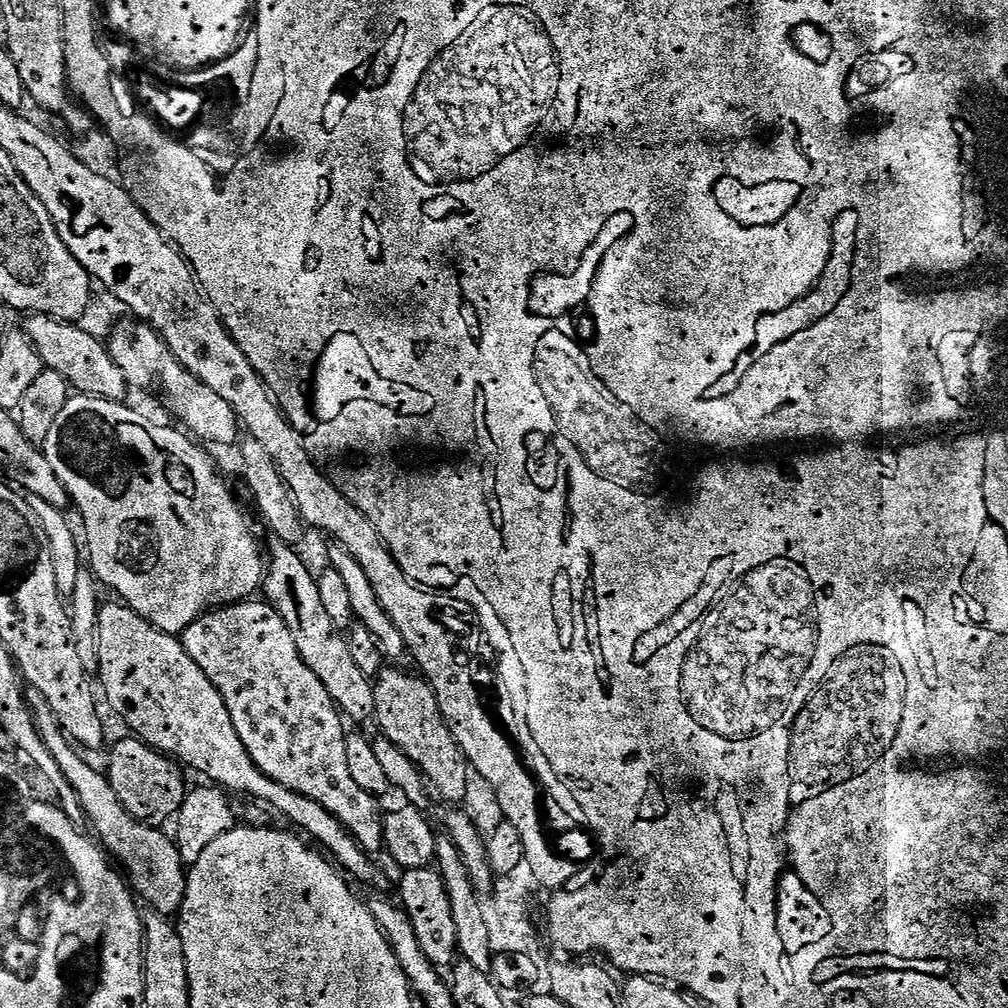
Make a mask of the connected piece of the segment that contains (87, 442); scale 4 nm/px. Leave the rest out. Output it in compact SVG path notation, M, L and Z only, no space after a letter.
M80 394L64 407L62 414L58 414L54 426L48 431L47 438L47 443L52 444L52 452L47 453L48 461L52 463L52 469L60 479L60 483L64 485L65 493L71 501L73 498L76 502L76 508L80 511L81 518L84 519L84 536L88 539L86 560L91 564L96 579L105 589L106 587L113 588L121 596L117 597L127 607L155 626L158 631L166 633L167 636L183 633L184 629L189 628L199 616L209 611L210 605L220 606L225 602L249 599L255 593L252 591L255 588L257 591L261 587L266 575L266 564L264 568L264 560L260 557L260 544L256 541L256 536L252 533L252 528L248 525L248 520L244 517L235 494L228 489L227 482L220 477L222 472L213 453L203 443L193 439L187 431L176 428L155 424L154 421L147 420L142 413L127 408L124 402L117 402L115 399L97 399Z

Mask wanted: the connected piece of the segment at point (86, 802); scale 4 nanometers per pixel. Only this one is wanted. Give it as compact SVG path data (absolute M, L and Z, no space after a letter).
M37 695L31 701L30 707L36 717L36 728L39 729L40 736L46 742L50 754L54 754L66 780L74 786L80 799L83 815L85 817L88 815L89 822L96 827L97 834L101 836L99 839L102 841L103 847L113 857L116 855L124 863L125 869L123 868L123 871L141 901L143 901L142 899L149 900L156 907L153 909L159 915L169 918L175 917L180 911L188 885L186 865L180 857L177 841L171 835L170 837L163 836L156 829L159 827L142 820L135 820L125 810L118 794L114 794L114 786L109 782L107 775L103 771L95 772L75 752L77 749L74 747L73 741L61 728L58 718L50 710L46 698Z

